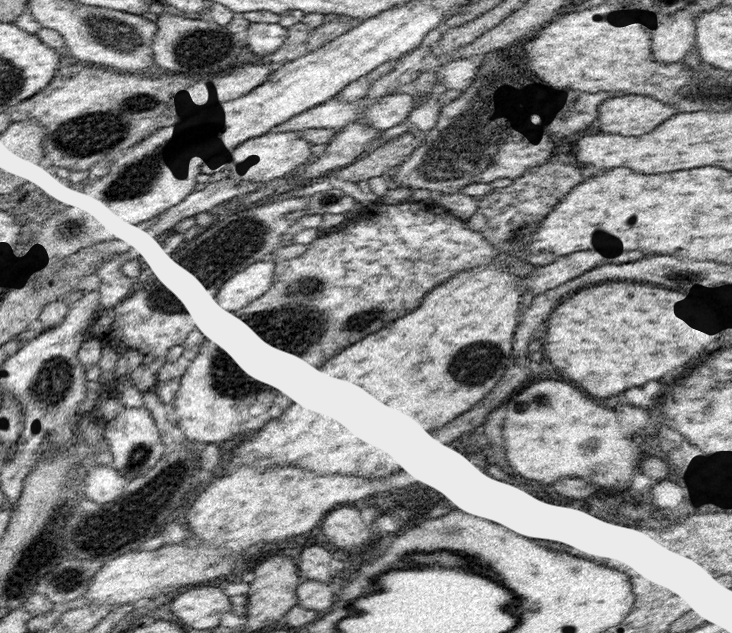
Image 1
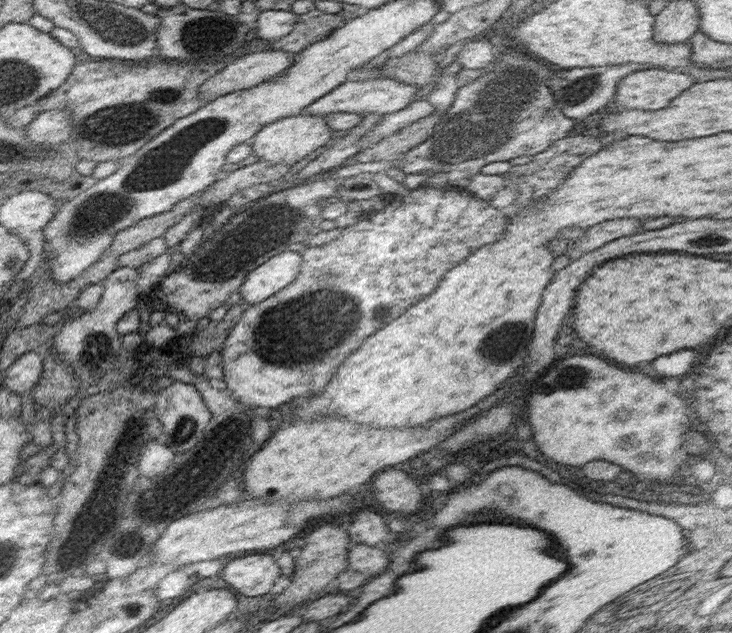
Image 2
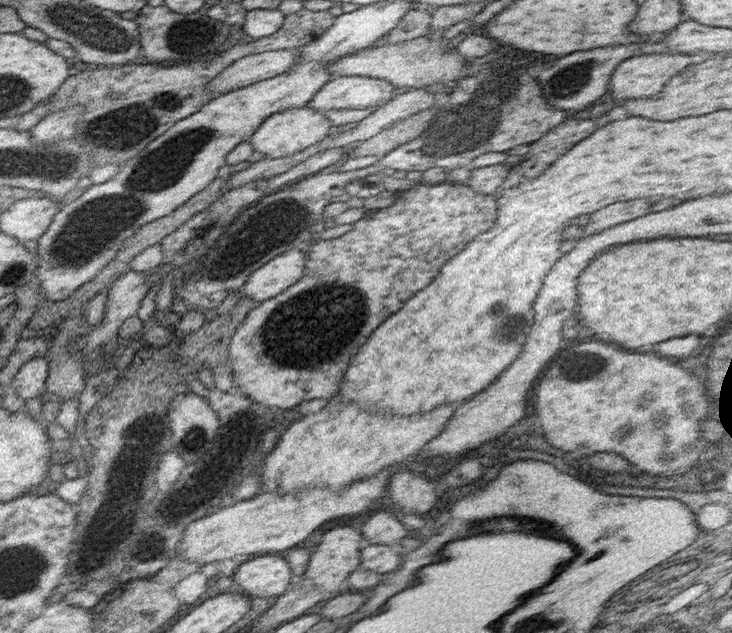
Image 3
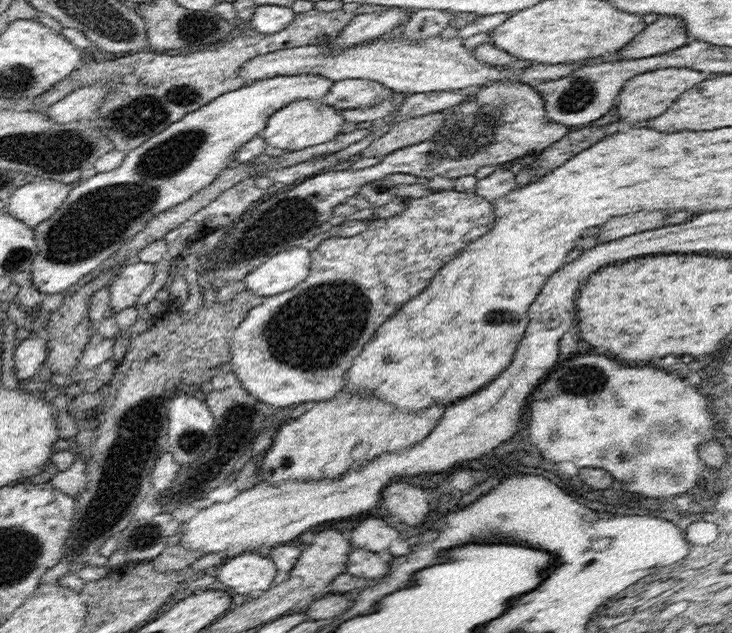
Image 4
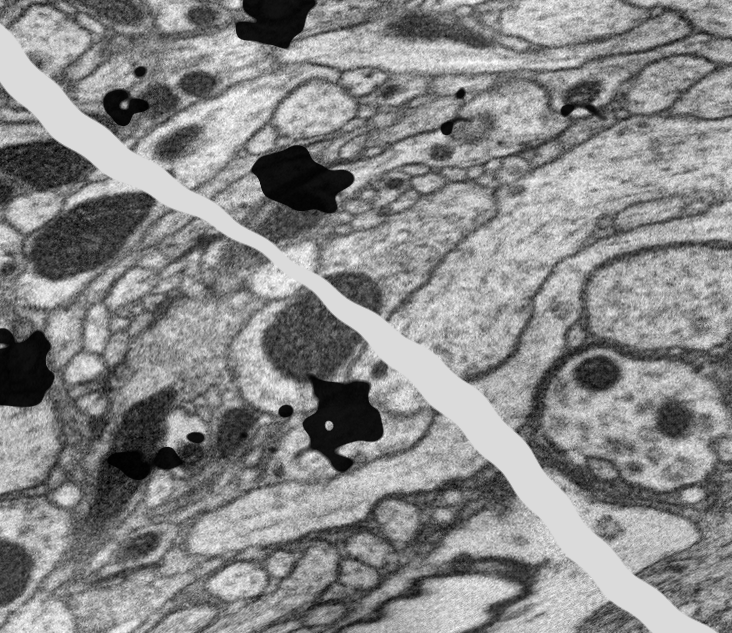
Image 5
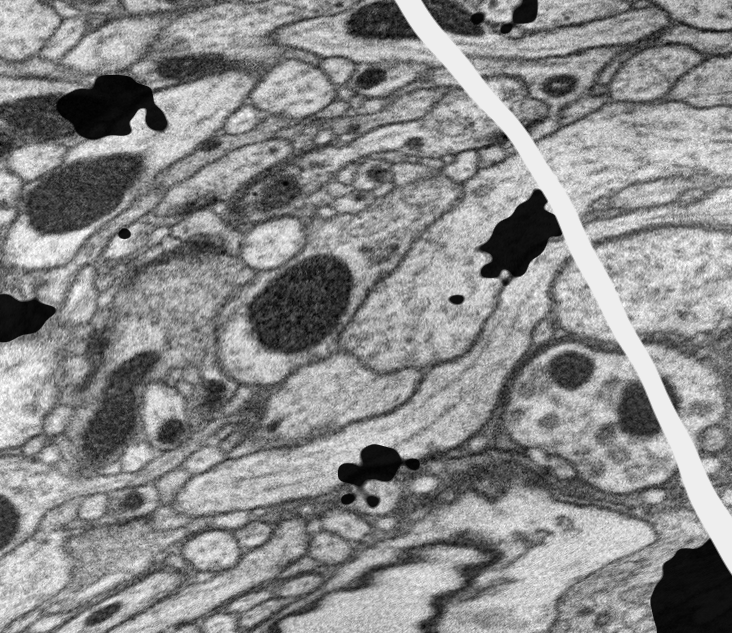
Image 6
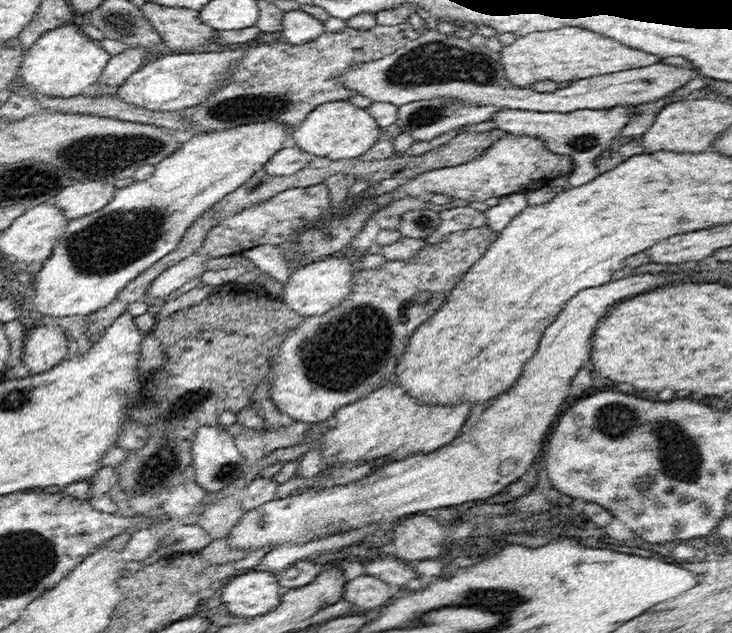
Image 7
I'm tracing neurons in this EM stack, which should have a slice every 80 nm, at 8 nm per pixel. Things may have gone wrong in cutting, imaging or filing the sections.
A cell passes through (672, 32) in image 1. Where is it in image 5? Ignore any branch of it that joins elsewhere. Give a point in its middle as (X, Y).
(402, 41)

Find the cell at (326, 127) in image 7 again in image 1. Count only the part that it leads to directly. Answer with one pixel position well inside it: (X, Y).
(276, 155)

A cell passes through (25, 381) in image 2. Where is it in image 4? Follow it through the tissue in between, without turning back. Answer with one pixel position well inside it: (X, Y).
(31, 355)

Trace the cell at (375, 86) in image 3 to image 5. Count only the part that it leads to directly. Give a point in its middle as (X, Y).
(360, 82)

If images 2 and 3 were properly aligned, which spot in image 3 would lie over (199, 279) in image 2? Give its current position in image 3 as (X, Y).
(200, 283)

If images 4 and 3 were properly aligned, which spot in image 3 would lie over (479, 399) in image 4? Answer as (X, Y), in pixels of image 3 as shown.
(485, 391)

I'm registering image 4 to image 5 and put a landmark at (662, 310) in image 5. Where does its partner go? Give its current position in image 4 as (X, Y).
(656, 317)

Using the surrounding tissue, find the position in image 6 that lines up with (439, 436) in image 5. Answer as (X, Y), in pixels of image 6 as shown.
(424, 403)

